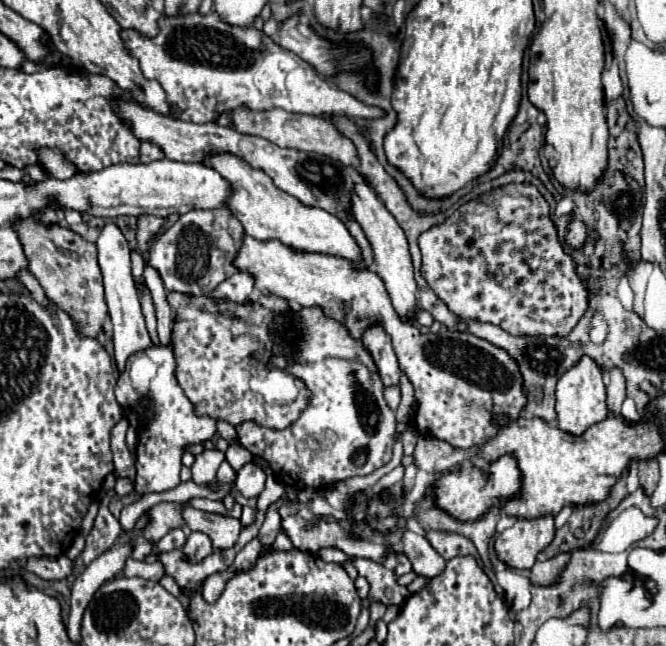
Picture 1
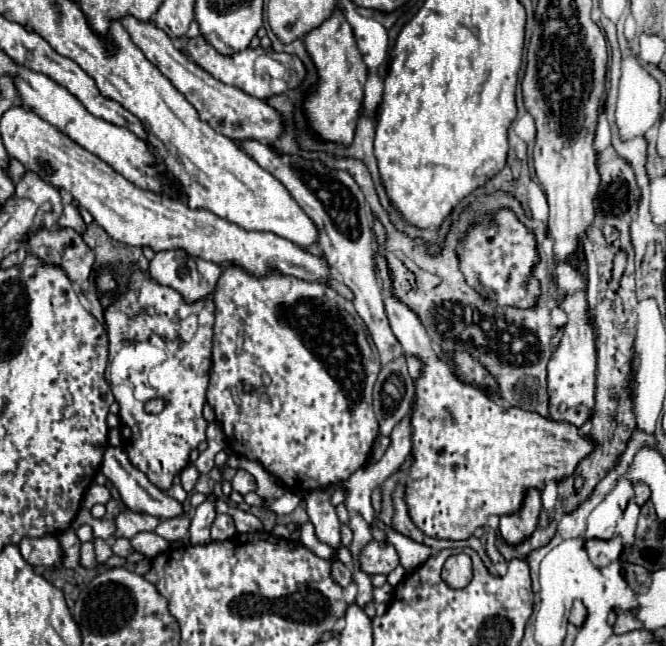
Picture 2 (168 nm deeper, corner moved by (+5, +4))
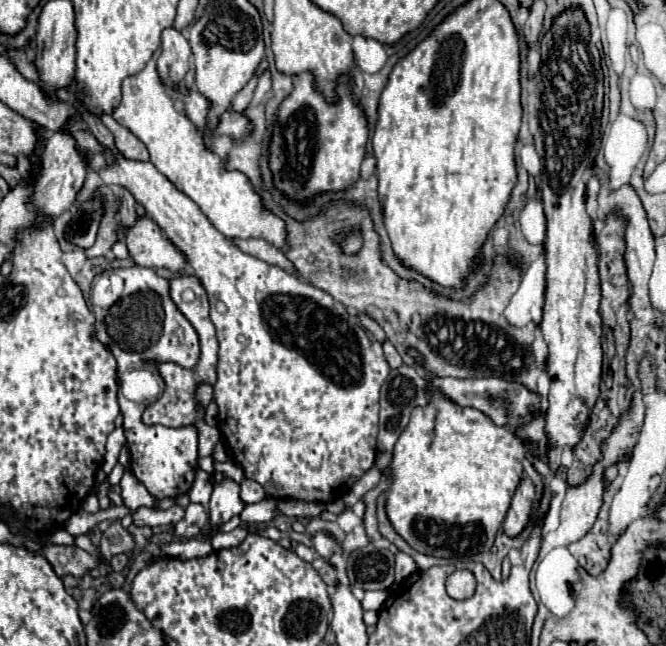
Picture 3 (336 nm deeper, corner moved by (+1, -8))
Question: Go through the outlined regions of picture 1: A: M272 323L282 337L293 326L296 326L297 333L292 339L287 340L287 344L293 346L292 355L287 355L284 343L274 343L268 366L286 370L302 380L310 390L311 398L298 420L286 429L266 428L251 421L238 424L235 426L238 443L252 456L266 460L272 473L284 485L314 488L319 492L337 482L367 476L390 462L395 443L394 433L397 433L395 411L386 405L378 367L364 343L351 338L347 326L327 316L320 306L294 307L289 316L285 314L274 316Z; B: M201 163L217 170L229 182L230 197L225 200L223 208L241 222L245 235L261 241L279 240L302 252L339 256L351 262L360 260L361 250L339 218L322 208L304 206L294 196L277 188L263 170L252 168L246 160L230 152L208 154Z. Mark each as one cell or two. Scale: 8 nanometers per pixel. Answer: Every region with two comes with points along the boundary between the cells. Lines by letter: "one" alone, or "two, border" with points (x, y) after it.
A: one
B: one

